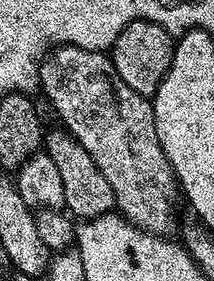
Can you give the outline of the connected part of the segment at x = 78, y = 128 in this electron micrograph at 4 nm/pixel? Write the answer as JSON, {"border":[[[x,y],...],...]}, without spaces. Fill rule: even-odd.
{"border":[[[59,45],[56,46],[46,56],[45,60],[41,62],[41,75],[39,78],[40,92],[45,92],[47,100],[53,104],[55,112],[61,116],[60,124],[68,131],[72,137],[77,140],[83,148],[87,151],[87,155],[91,155],[91,159],[95,159],[95,167],[99,167],[99,171],[103,171],[103,176],[107,178],[107,183],[111,183],[111,191],[117,200],[115,209],[120,213],[125,220],[137,225],[140,229],[146,229],[148,233],[155,233],[158,235],[172,234],[173,229],[173,200],[179,197],[179,186],[177,184],[177,177],[173,174],[171,163],[167,159],[167,155],[163,151],[163,147],[159,143],[159,135],[155,131],[155,115],[153,114],[153,102],[150,98],[139,95],[135,91],[131,91],[131,87],[127,87],[127,83],[123,83],[118,79],[117,72],[113,66],[112,56],[106,55],[104,52],[98,51],[94,48],[80,49],[74,45]]]}

